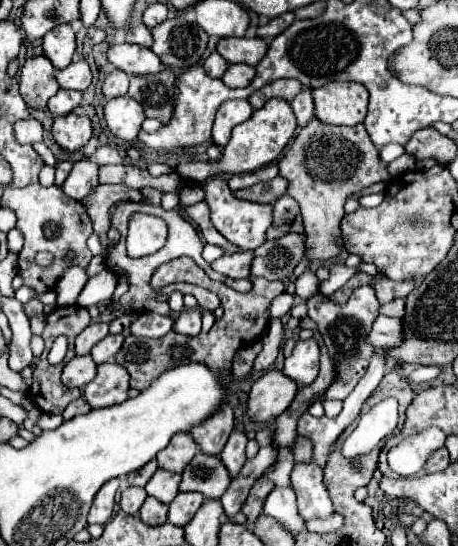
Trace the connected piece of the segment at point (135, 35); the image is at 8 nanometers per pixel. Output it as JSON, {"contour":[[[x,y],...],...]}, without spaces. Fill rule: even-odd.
{"contour":[[[137,24],[135,28],[131,28],[131,30],[127,32],[127,42],[139,44],[139,46],[145,46],[145,48],[151,48],[151,44],[153,44],[151,30],[149,30],[145,24]]]}

